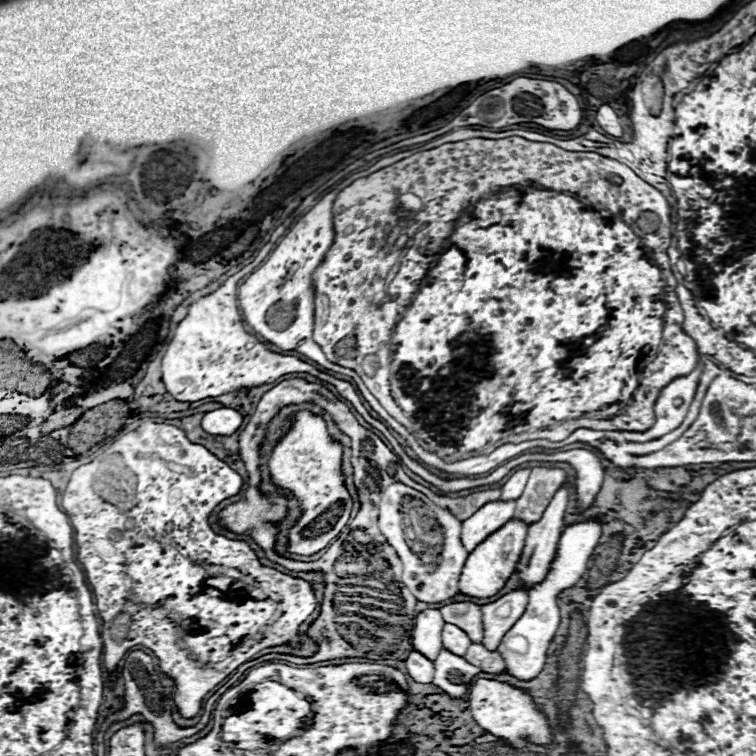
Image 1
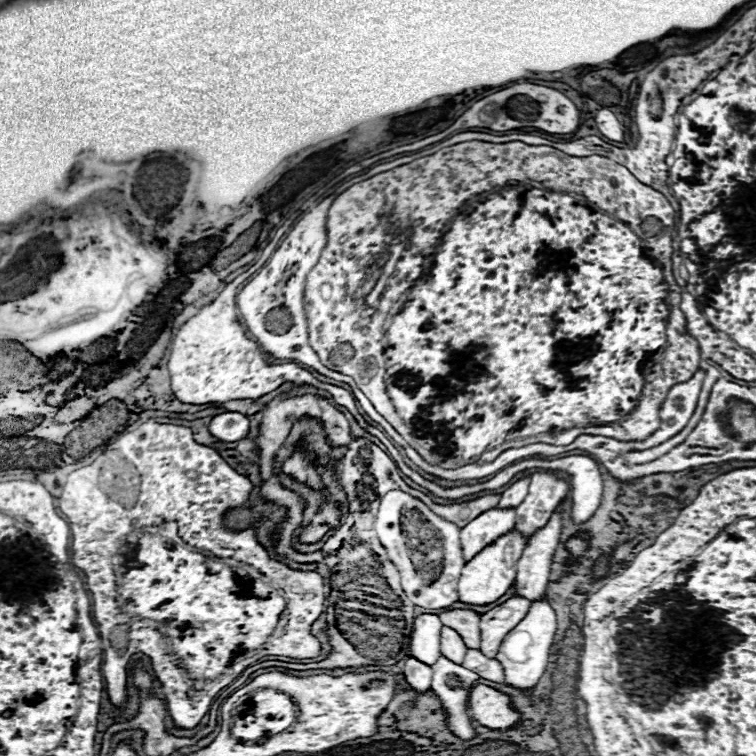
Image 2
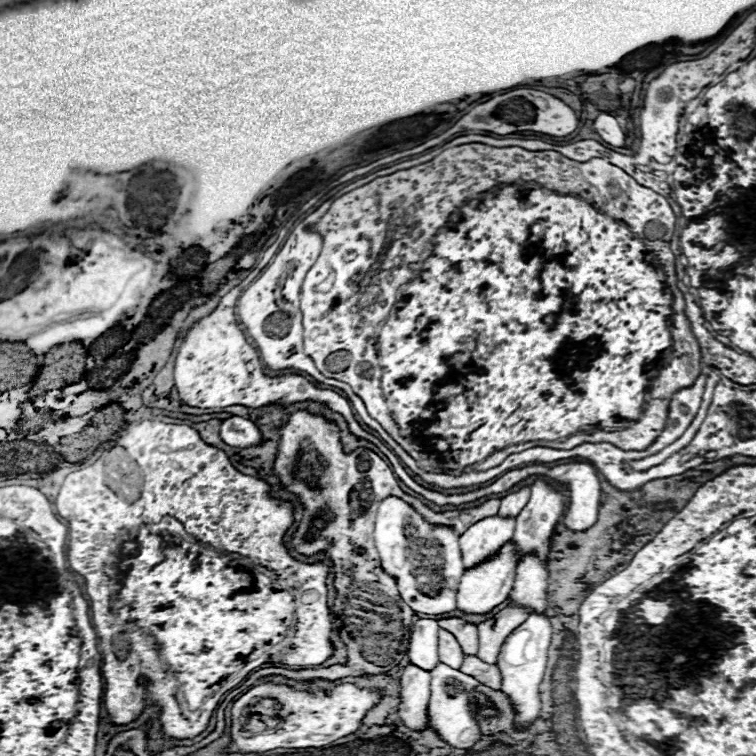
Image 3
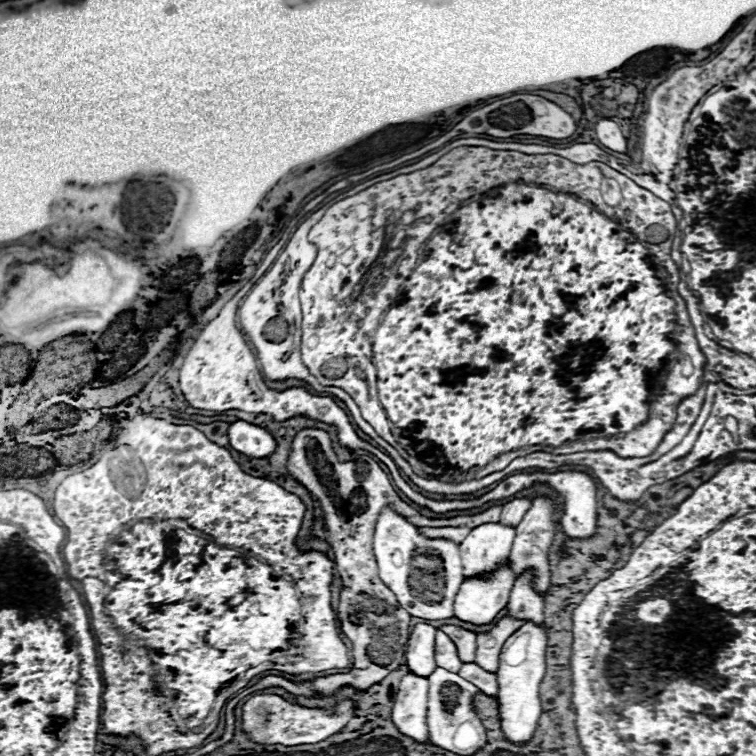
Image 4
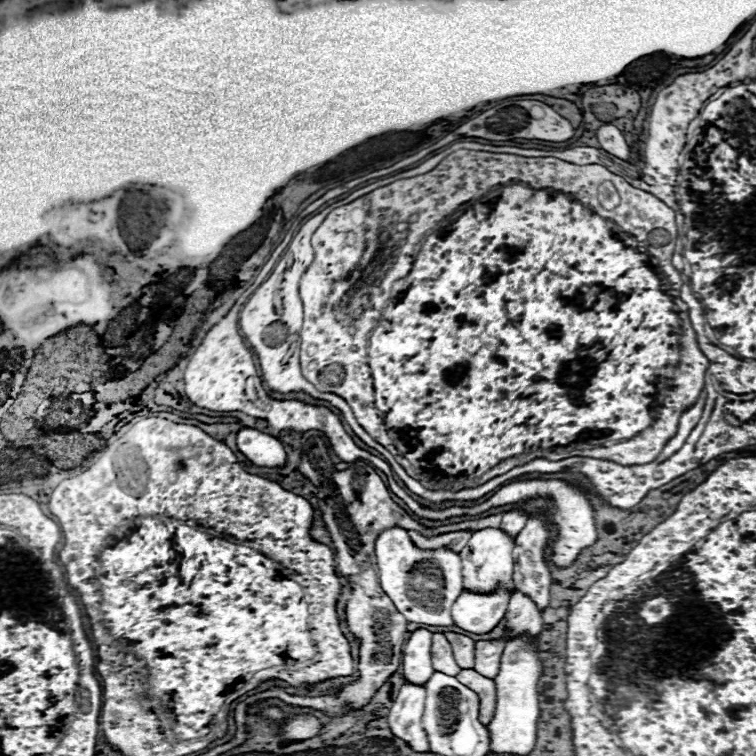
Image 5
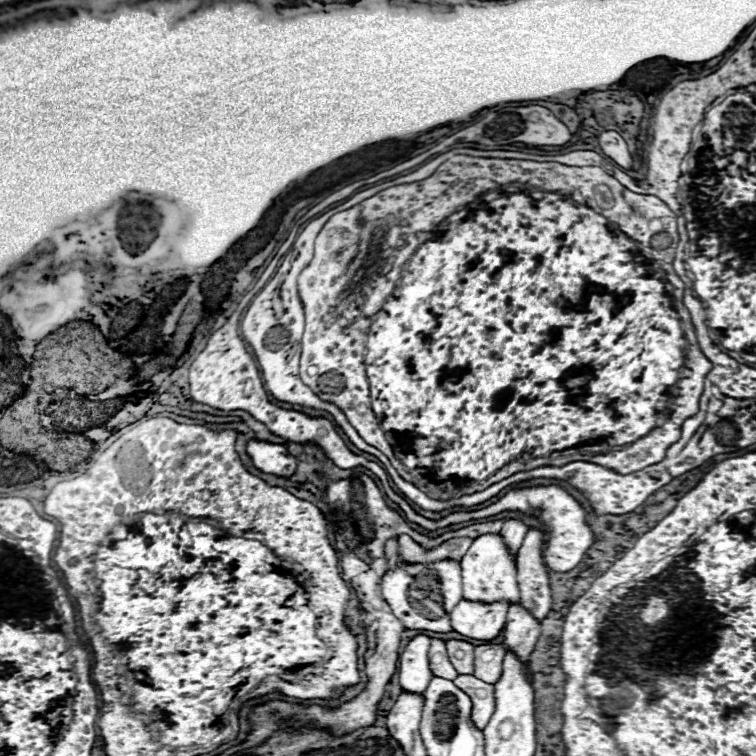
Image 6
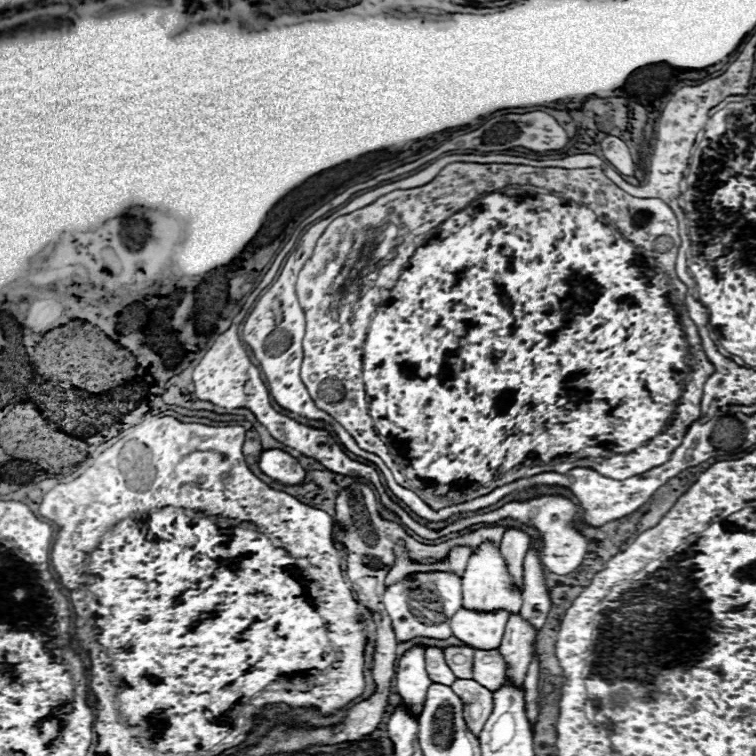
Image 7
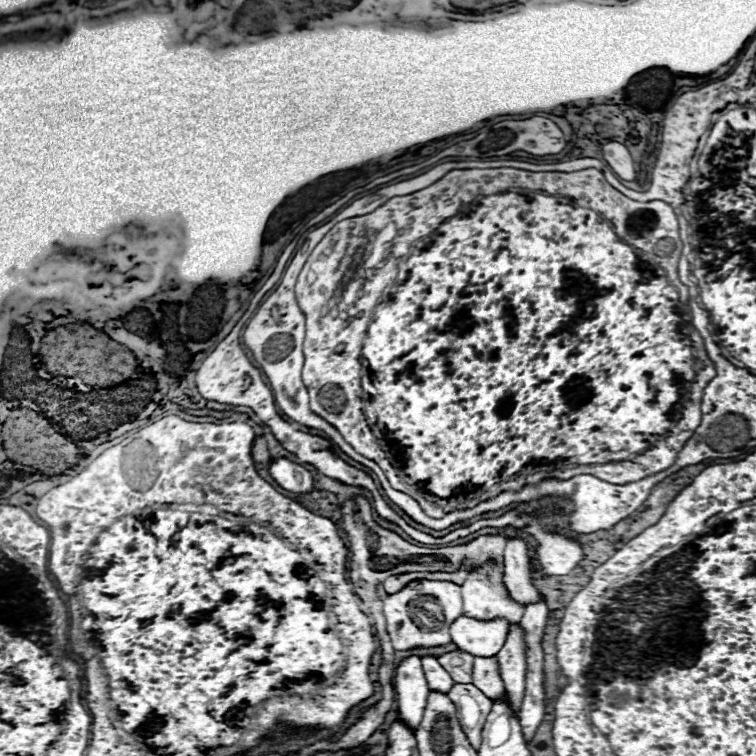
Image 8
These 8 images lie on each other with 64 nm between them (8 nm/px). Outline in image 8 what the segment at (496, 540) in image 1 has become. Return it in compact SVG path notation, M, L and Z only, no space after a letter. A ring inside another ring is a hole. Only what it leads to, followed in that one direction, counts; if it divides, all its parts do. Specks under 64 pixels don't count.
M458 616L450 624L452 642L458 644L458 650L470 652L474 656L494 656L504 646L508 634L508 622L504 618L494 618L490 622L480 622L474 618Z

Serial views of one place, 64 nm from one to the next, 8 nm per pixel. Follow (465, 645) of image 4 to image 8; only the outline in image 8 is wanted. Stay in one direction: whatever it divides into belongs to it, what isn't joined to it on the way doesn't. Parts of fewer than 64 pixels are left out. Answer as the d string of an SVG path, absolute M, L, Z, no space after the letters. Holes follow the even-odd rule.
M454 650L454 652L442 654L438 660L442 666L446 666L446 670L454 682L462 682L462 684L472 682L472 660L474 660L472 654Z

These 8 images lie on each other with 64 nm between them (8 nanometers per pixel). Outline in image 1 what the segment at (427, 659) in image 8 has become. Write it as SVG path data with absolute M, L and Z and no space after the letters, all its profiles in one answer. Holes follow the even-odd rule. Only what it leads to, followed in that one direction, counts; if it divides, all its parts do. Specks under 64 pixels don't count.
M446 624L444 630L442 630L442 644L444 644L444 648L448 648L450 652L464 656L466 650L468 650L468 646L470 646L470 638L466 636L466 632L458 630L458 626Z

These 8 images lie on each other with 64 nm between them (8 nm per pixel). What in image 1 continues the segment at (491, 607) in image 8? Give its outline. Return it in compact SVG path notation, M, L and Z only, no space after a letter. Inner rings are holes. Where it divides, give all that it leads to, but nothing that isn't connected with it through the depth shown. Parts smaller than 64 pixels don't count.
M494 500L486 506L478 508L470 518L462 522L462 544L468 552L472 552L488 534L498 530L514 516L514 500L502 502Z

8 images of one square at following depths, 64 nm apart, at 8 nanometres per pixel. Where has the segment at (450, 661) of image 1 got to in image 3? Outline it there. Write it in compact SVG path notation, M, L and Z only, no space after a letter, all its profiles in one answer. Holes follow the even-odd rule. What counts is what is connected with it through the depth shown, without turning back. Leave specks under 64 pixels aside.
M438 664L434 666L432 674L432 682L430 682L430 718L434 728L438 730L438 734L452 746L456 748L472 748L476 740L482 738L480 734L480 726L474 720L472 712L470 712L470 692L478 686L476 678L470 678L468 674L462 674L460 670L454 670L446 664Z

